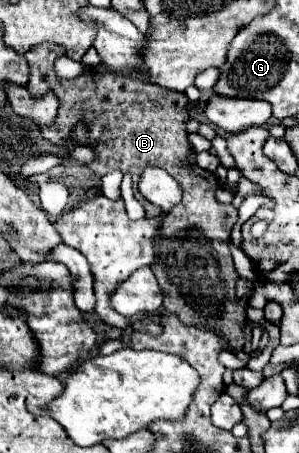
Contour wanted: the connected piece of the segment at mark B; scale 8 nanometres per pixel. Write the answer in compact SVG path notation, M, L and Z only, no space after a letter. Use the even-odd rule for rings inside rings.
M40 43L26 53L30 63L28 89L34 97L44 95L46 89L54 89L60 99L58 119L52 127L40 129L42 135L50 143L68 151L74 147L68 133L80 119L84 119L90 127L90 147L98 153L98 159L90 165L90 169L98 175L106 175L114 169L132 173L134 197L144 205L148 217L160 215L162 211L138 191L144 169L162 167L178 181L182 187L182 201L170 209L162 223L162 233L156 237L156 261L152 263L152 271L164 295L164 309L178 315L186 325L194 325L202 331L214 331L226 339L232 349L242 349L242 325L246 321L248 297L236 297L236 283L240 281L240 275L234 267L228 239L230 229L238 219L238 211L216 199L216 187L220 187L218 177L198 167L194 161L194 151L186 141L184 129L184 121L188 119L188 97L122 73L102 75L92 67L86 67L76 79L56 79L54 59L62 53L64 47L56 43Z

